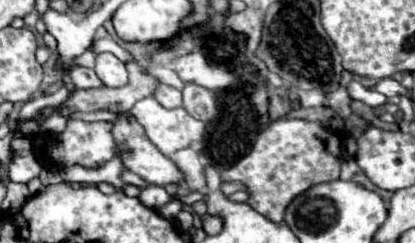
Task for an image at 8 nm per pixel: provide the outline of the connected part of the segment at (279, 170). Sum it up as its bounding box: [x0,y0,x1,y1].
[223,120,341,222]

